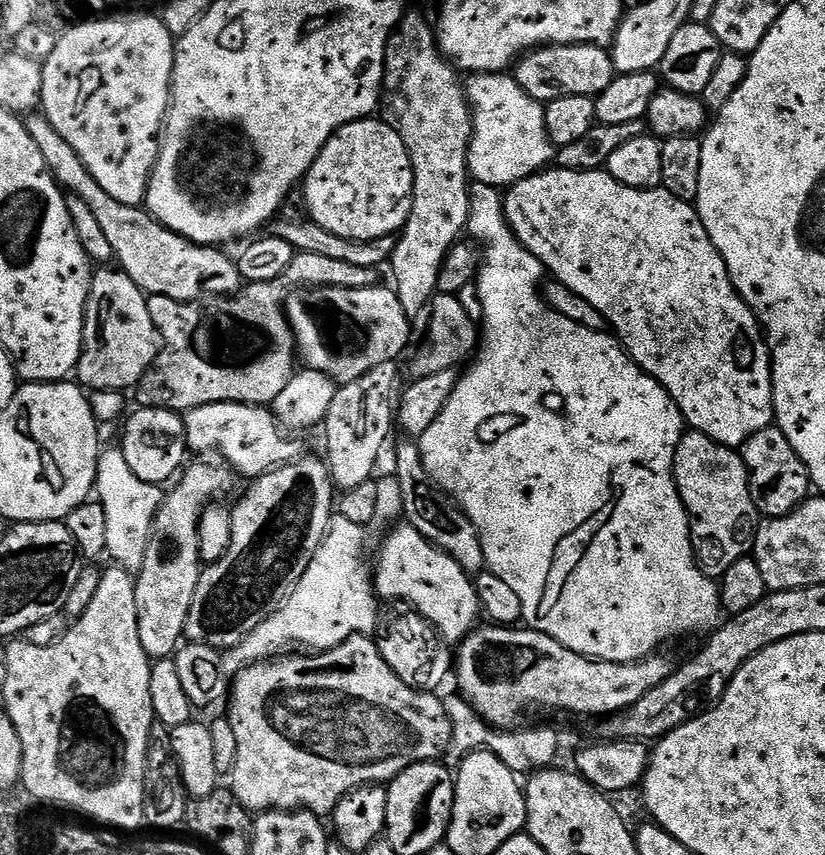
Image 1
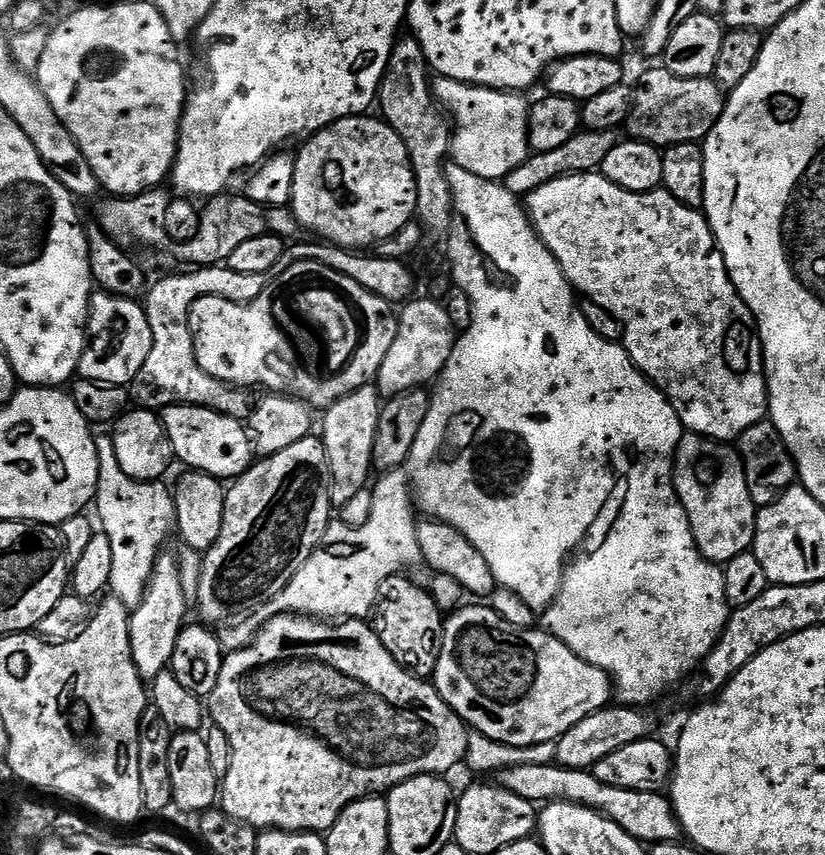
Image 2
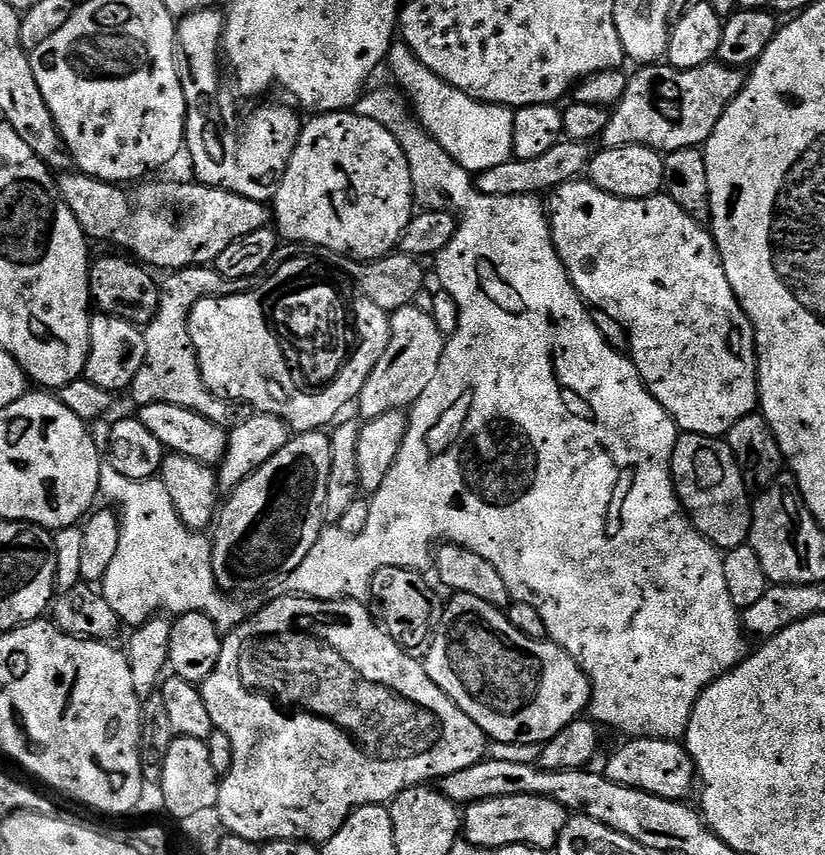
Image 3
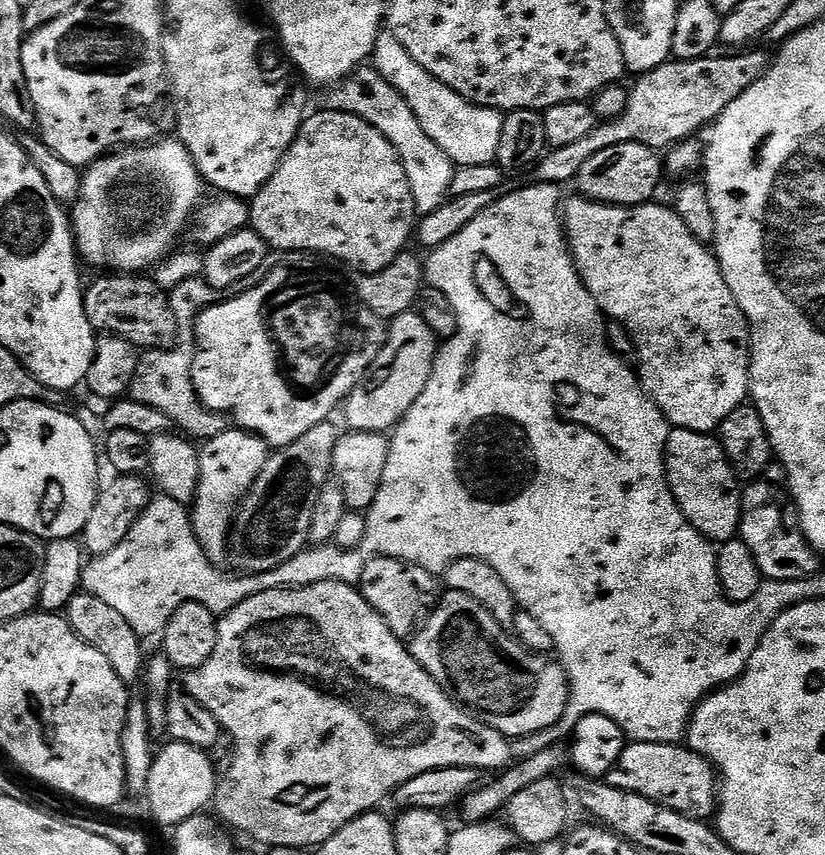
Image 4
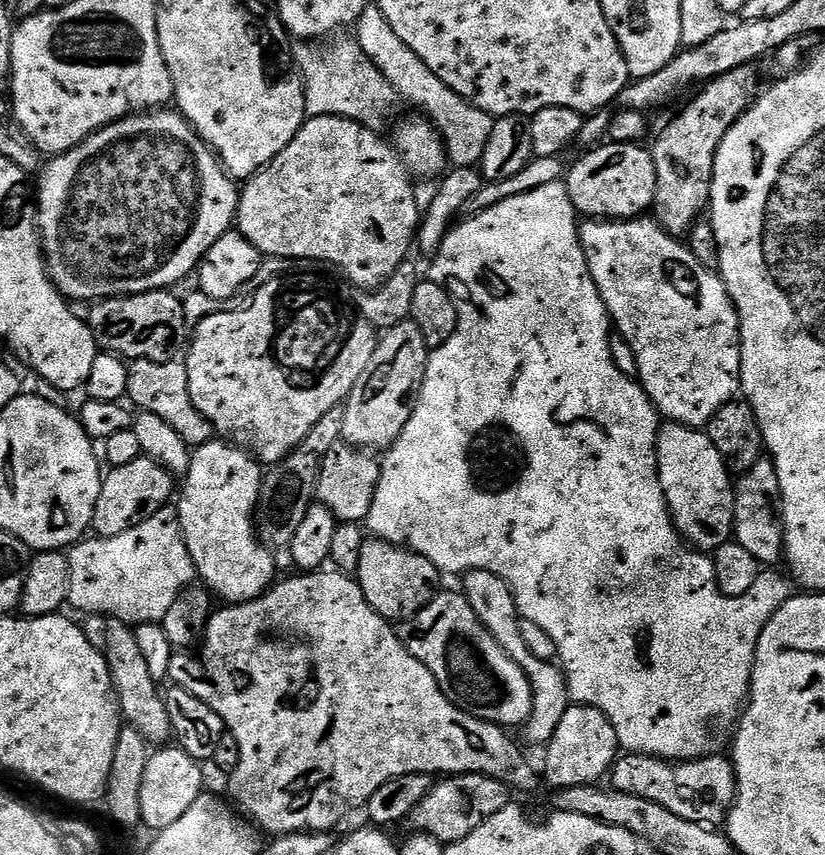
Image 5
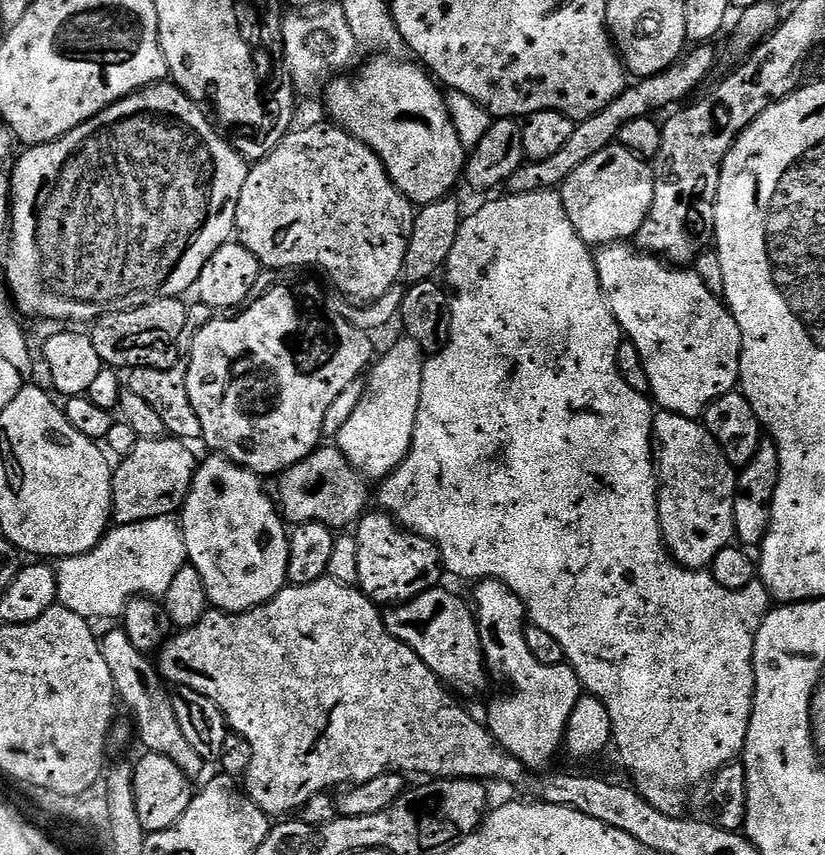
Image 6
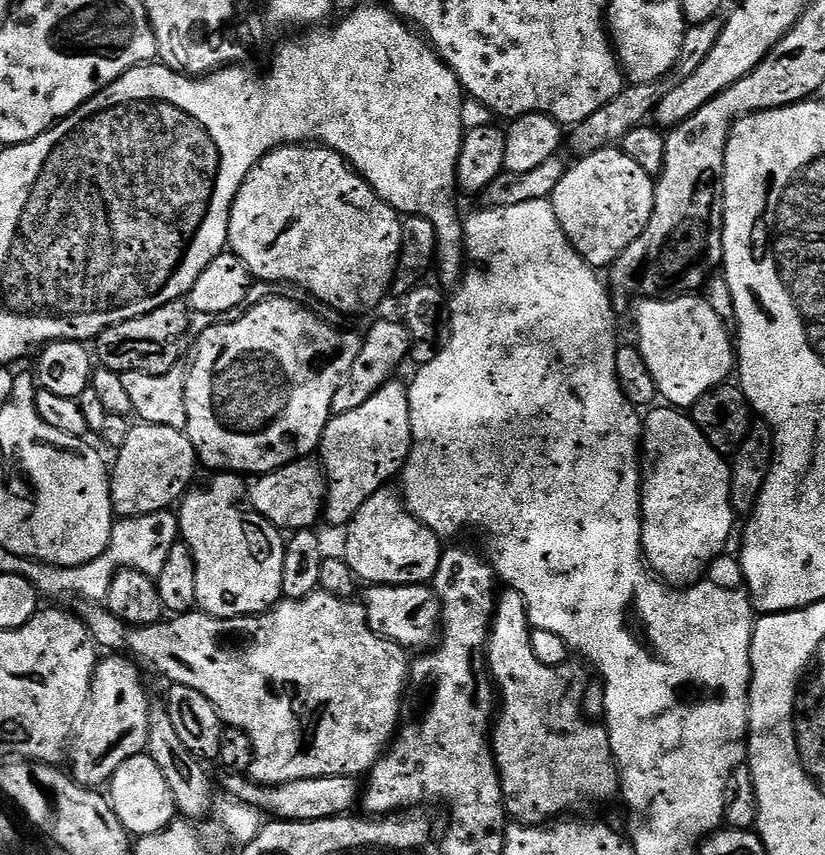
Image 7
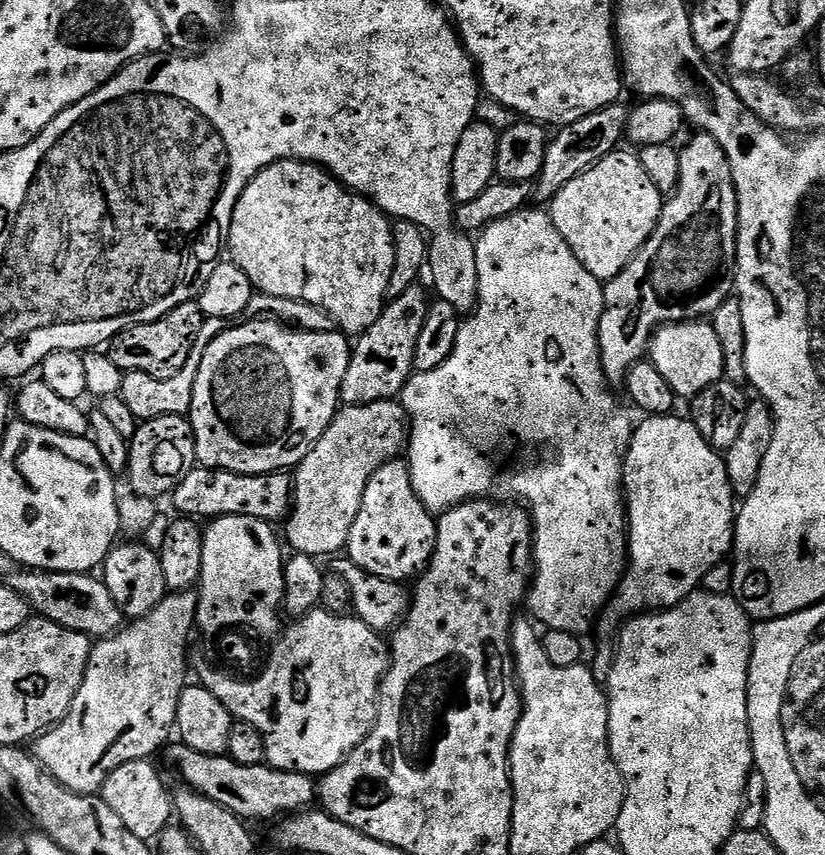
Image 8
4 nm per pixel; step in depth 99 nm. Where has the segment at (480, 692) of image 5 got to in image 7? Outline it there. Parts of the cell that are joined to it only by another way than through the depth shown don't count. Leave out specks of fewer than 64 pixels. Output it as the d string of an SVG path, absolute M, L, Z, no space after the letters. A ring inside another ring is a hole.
M368 584L362 603L370 630L387 640L393 640L405 650L428 650L437 643L442 632L440 599L435 588L428 584Z

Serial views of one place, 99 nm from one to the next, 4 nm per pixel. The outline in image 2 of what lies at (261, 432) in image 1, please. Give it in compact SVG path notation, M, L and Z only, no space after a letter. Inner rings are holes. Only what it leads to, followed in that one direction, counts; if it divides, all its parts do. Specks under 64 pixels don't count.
M172 404L159 413L160 421L166 426L166 434L172 443L172 454L177 461L185 465L185 469L193 472L205 472L221 482L231 482L251 468L254 463L254 444L250 432L241 421L230 418L226 414L218 414L209 408L193 404Z

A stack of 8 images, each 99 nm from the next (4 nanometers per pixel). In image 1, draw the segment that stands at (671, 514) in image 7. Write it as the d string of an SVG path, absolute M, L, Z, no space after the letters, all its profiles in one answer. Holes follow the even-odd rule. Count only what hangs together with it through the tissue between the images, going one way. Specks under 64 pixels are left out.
M688 430L681 435L678 442L672 473L678 486L678 494L688 511L688 519L692 521L692 549L696 551L697 566L710 577L724 576L726 570L734 566L734 562L749 555L756 546L758 513L754 506L754 498L750 494L748 471L743 455L735 448L714 442L714 438L706 434Z

